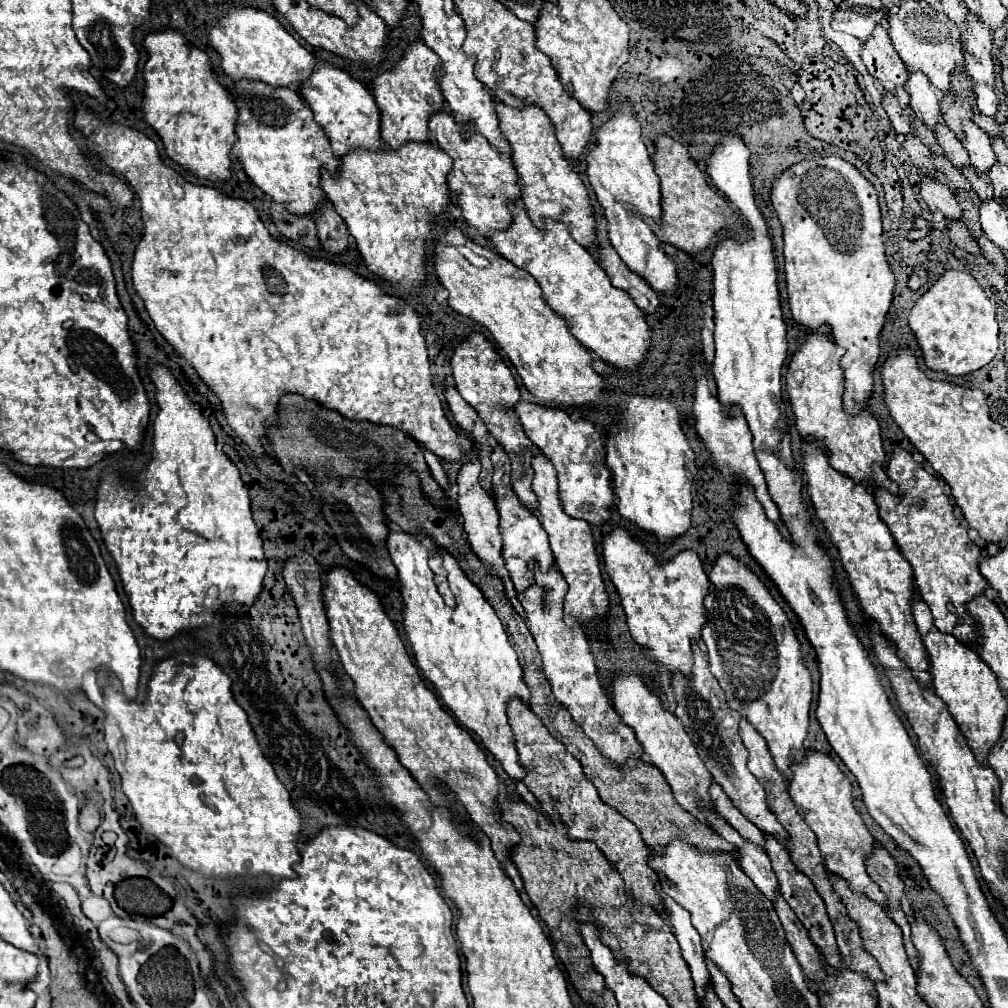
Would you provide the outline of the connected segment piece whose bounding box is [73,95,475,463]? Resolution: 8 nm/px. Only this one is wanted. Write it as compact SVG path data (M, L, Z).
M73 95L73 99L77 103L75 129L81 131L85 135L85 139L89 141L87 143L89 151L93 155L97 155L101 159L101 163L107 165L115 175L123 177L127 181L127 185L131 187L131 191L135 193L135 197L141 201L145 233L143 233L143 239L137 245L135 259L133 259L133 285L135 285L135 291L145 301L147 313L151 315L157 331L165 337L165 341L175 349L175 353L179 357L183 357L183 359L187 359L191 363L191 367L201 377L201 381L219 397L221 409L223 409L223 413L227 417L229 427L235 431L235 435L245 445L249 445L253 457L267 457L263 439L267 437L267 429L277 425L279 399L283 395L287 395L287 393L299 393L305 399L313 399L313 401L321 403L327 409L339 411L349 421L371 421L375 425L387 425L387 427L395 427L399 431L405 431L409 437L413 437L413 441L421 443L427 451L435 453L439 459L449 461L449 463L455 463L455 461L463 459L463 455L467 451L473 451L475 445L471 443L471 439L461 435L461 433L457 433L449 425L449 421L445 417L441 399L439 399L439 395L437 395L437 391L433 387L433 381L431 381L431 369L429 369L425 339L421 335L419 315L403 299L397 299L397 297L381 293L381 287L377 283L367 281L367 279L355 275L345 265L329 263L329 261L323 261L323 259L311 259L307 253L297 251L297 249L293 249L291 245L287 245L283 241L275 241L269 235L269 231L263 225L263 221L259 219L259 215L255 213L255 209L247 201L227 197L219 189L213 189L213 187L201 187L201 185L185 183L183 177L179 177L173 169L169 169L161 161L161 157L157 153L157 145L149 137L145 137L143 133L133 131L129 127L123 127L123 125L103 123L87 107L81 105L77 95Z

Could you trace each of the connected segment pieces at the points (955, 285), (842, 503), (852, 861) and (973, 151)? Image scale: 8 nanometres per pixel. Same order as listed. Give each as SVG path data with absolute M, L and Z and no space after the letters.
M945 271L945 275L919 297L907 321L921 347L925 365L933 371L969 375L985 367L997 353L999 323L995 321L995 307L969 273Z
M803 443L803 461L803 471L809 483L807 493L813 501L819 521L825 525L831 541L839 549L841 563L849 575L861 609L879 627L881 635L895 645L897 655L907 663L907 667L911 667L919 685L931 687L927 651L911 611L911 601L915 597L913 573L909 561L895 547L891 533L879 519L873 495L867 491L867 487L857 485L849 477L835 471L819 445Z
M809 751L805 759L801 763L795 763L791 769L793 775L789 783L789 795L801 817L817 835L817 845L825 855L827 871L837 877L843 877L849 883L849 889L853 889L855 893L861 893L867 899L875 899L875 903L887 909L885 893L867 875L865 859L873 855L875 839L871 837L871 833L867 831L867 827L863 825L861 817L853 807L849 779L839 771L837 763L831 757L813 751Z
M963 121L963 147L969 153L971 165L979 171L989 171L989 167L995 163L995 153L991 149L987 133L983 133L973 121Z

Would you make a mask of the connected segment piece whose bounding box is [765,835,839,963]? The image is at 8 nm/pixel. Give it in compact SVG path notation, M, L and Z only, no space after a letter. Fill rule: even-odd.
M765 835L765 839L767 839L767 843L765 843L767 855L769 855L769 859L771 859L771 863L773 863L773 871L775 871L777 879L779 879L779 891L781 891L783 899L785 899L785 901L789 903L789 907L797 913L797 919L799 919L799 921L805 925L805 929L809 931L809 937L811 937L811 941L815 943L815 947L817 947L819 951L825 951L825 955L829 955L829 963L837 963L839 951L837 951L837 943L835 943L833 925L831 925L831 921L829 921L829 917L827 917L823 899L821 899L819 893L815 891L815 885L811 883L811 879L809 879L807 875L803 875L803 873L791 863L789 853L783 849L781 843L777 843L777 839L773 839L773 837L769 837L769 835Z

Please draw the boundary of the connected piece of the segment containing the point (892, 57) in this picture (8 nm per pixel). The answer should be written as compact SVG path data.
M879 23L873 29L873 35L861 47L861 59L867 65L869 73L881 83L883 89L897 89L907 83L907 67L901 63L901 57L893 49L893 43L887 35L887 29Z

